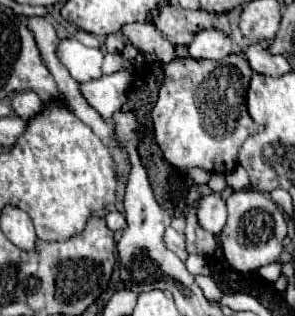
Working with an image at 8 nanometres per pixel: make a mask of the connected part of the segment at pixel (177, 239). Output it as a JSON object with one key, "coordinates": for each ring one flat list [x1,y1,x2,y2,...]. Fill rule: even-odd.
{"coordinates":[[167,228,165,232,165,244,169,250,173,250,181,260,187,260,187,250,185,250,185,236,175,232,173,228]]}

